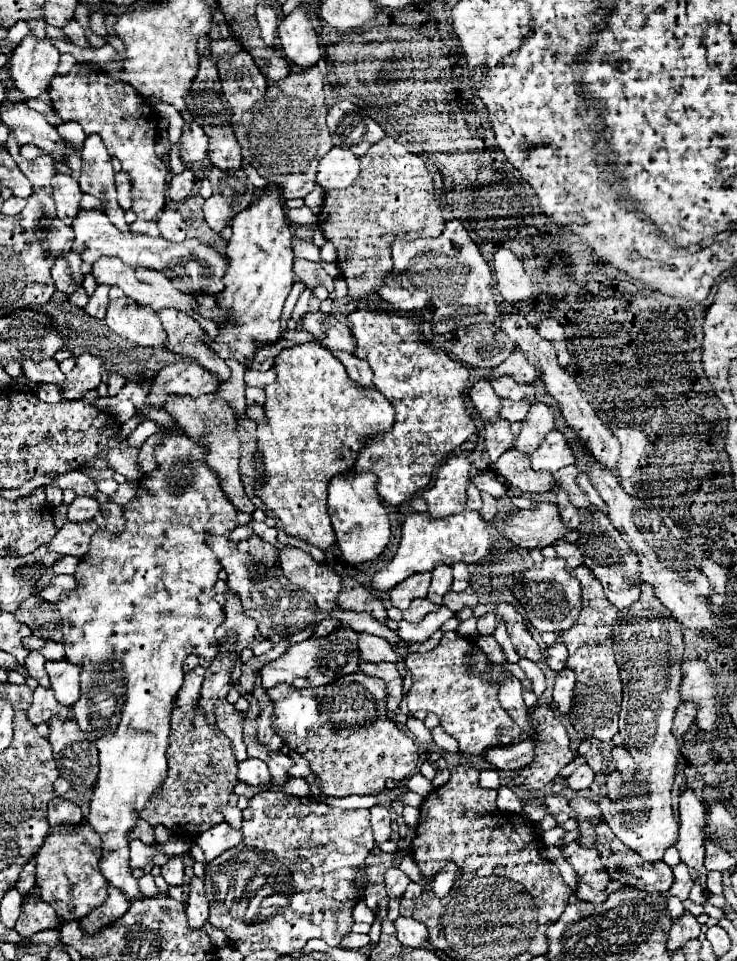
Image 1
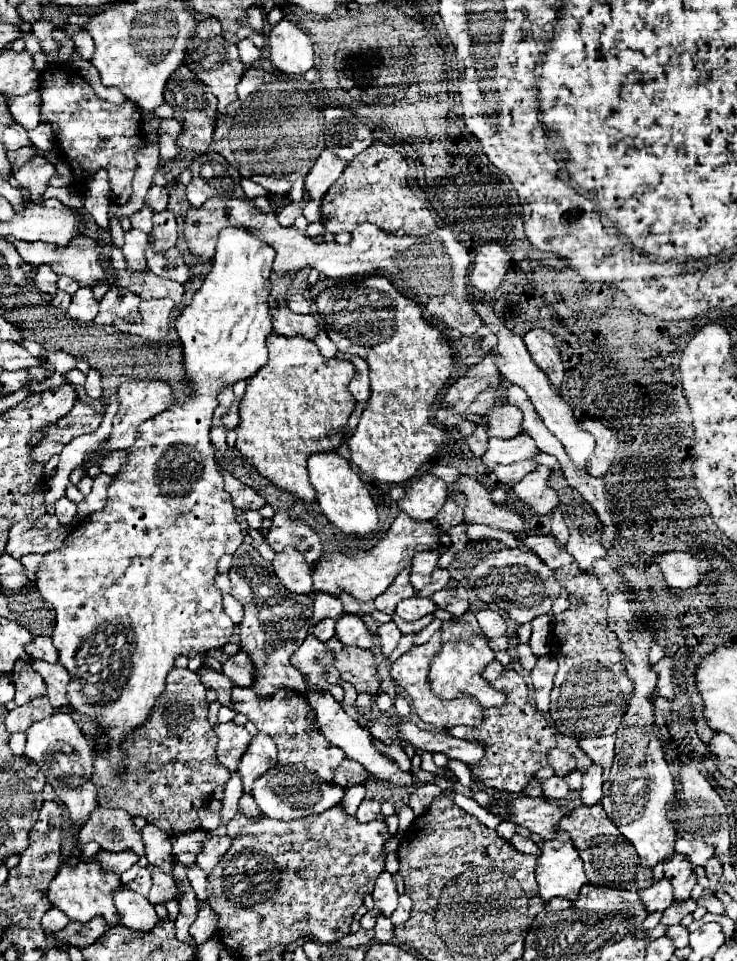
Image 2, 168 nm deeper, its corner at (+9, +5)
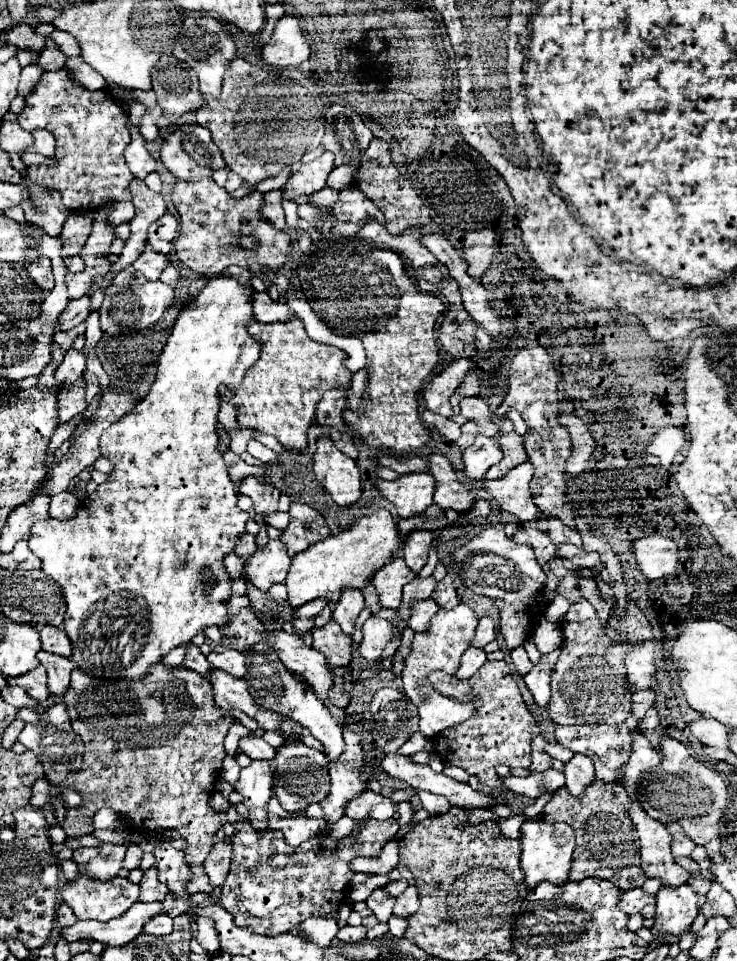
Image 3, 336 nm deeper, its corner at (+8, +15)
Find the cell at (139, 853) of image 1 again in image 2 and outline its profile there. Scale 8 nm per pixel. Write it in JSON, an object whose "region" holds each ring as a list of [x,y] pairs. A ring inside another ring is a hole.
{"region":[[[100,849],[100,852],[96,854],[96,858],[102,862],[102,868],[104,870],[110,870],[120,875],[132,865],[138,862],[139,856],[131,850],[125,850],[120,853],[108,852],[107,850]]]}

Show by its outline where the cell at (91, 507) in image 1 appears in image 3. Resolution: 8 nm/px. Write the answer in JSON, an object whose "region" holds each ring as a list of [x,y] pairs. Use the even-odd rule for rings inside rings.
{"region":[[[61,492],[57,496],[51,496],[49,516],[55,520],[69,520],[75,516],[77,508],[79,508],[79,500],[71,492]]]}

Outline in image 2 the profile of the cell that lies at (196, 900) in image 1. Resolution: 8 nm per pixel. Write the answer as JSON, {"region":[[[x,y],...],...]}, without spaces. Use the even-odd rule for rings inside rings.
{"region":[[[208,900],[198,902],[198,916],[190,926],[190,936],[198,944],[202,944],[212,936],[212,932],[216,930],[216,924],[218,924],[218,914],[212,910],[210,902]]]}

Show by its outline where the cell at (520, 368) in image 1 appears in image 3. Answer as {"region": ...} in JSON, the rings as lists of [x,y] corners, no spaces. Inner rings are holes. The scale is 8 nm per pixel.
{"region":[[[467,358],[455,360],[443,372],[439,372],[437,376],[433,376],[425,384],[425,388],[423,388],[425,408],[431,410],[431,412],[435,412],[435,414],[441,414],[441,416],[449,418],[453,414],[449,398],[457,390],[457,386],[461,384],[463,376],[471,370],[471,366],[473,366],[473,362],[467,360]]]}

